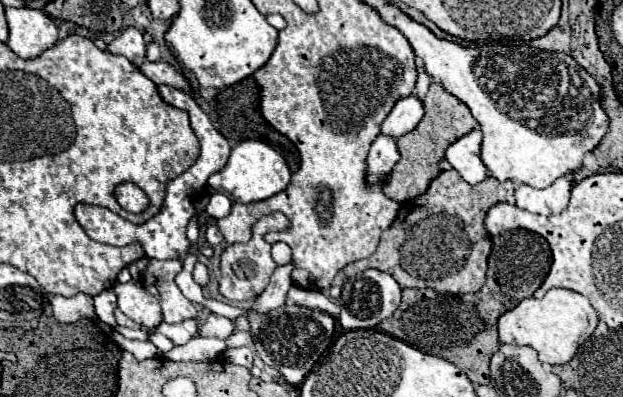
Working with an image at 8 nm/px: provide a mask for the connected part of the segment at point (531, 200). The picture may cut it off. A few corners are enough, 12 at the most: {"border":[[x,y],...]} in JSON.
{"border":[[566,175],[546,189],[520,185],[516,205],[554,215],[568,205],[572,181]]}

